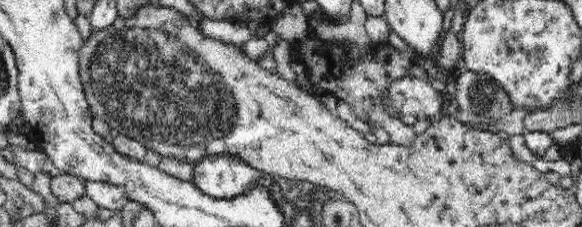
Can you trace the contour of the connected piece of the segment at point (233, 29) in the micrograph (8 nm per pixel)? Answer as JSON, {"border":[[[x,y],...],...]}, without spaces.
{"border":[[[205,19],[197,27],[205,36],[214,38],[219,42],[234,44],[239,48],[247,42],[247,39],[252,37],[246,22]]]}

